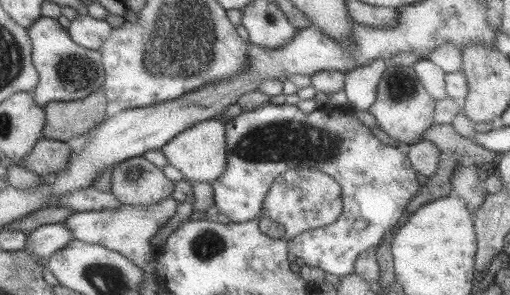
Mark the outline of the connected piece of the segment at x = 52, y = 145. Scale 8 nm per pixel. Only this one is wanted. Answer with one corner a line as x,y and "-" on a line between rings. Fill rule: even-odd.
40,139
34,149
24,159
18,160
17,164
40,174
49,179
68,167
68,159
71,154
70,146
66,141
54,139

